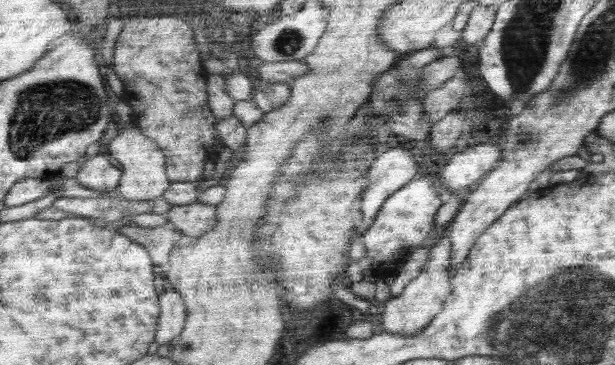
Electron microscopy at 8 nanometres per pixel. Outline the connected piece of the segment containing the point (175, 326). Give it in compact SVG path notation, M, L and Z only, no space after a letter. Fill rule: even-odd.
M167 287L161 294L161 330L157 330L157 344L172 344L184 330L188 306L179 291ZM187 312L187 314L185 314Z

